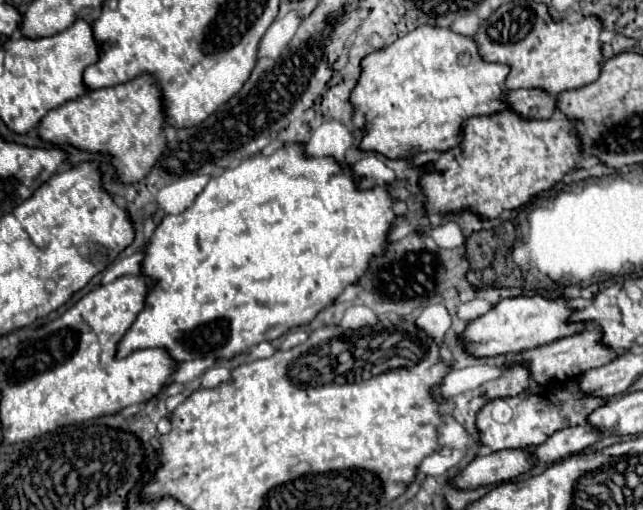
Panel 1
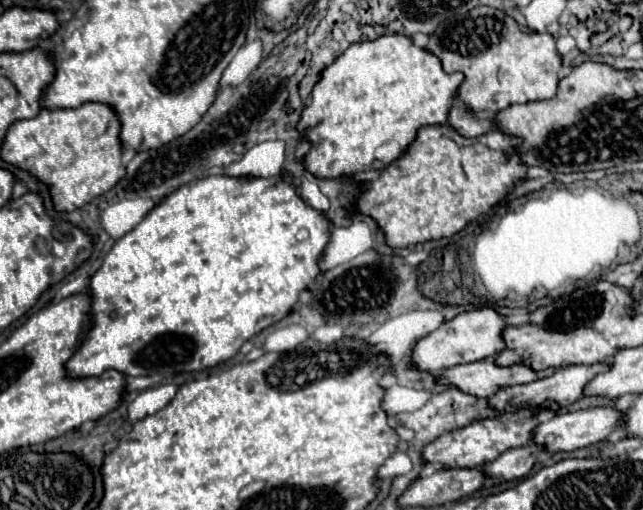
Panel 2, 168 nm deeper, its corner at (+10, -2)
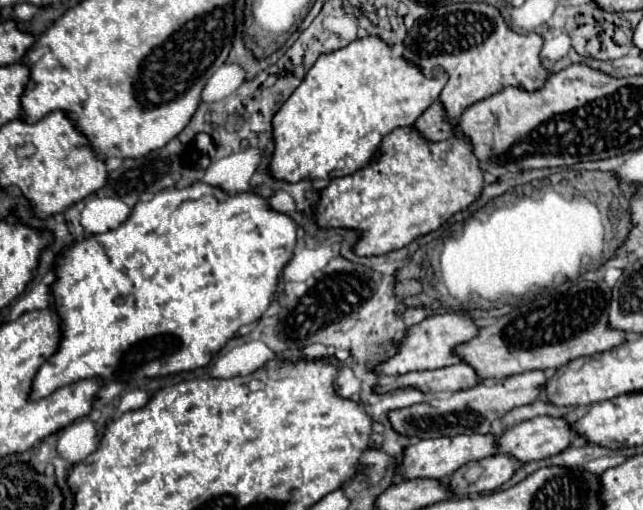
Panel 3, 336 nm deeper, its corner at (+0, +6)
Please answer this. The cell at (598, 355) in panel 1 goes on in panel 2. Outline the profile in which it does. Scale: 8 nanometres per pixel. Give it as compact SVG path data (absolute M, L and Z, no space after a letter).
M483 359L467 365L455 365L449 371L443 371L439 381L453 383L461 391L473 393L475 397L489 397L501 391L503 387L531 383L553 373L555 369L535 371L527 363L513 363L509 367L501 367L495 363L495 359Z

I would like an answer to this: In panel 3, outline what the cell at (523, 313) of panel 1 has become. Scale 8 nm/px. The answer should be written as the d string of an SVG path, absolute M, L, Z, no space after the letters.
M443 313L443 315L427 317L425 321L407 327L401 341L397 341L397 353L389 359L379 361L375 371L379 375L393 377L393 375L403 375L409 371L425 371L425 369L439 369L439 367L455 365L459 363L459 357L455 357L451 349L459 345L459 341L467 341L467 337L475 337L475 329L477 327L473 319L463 313Z

